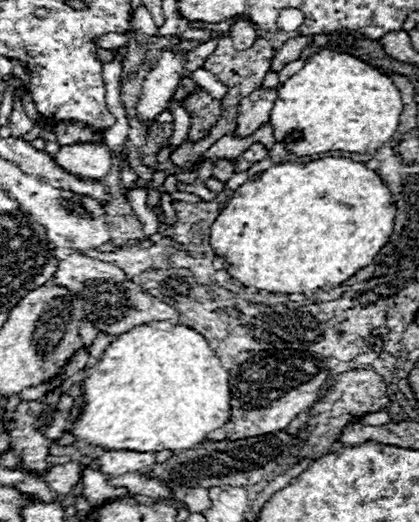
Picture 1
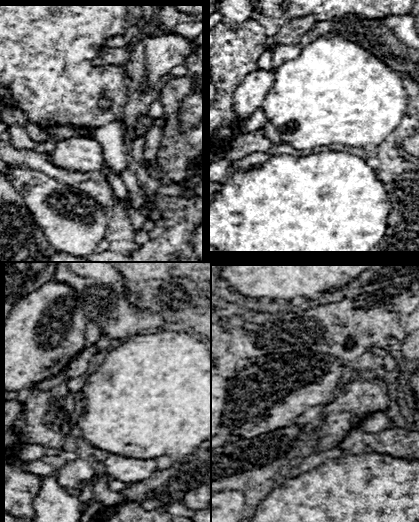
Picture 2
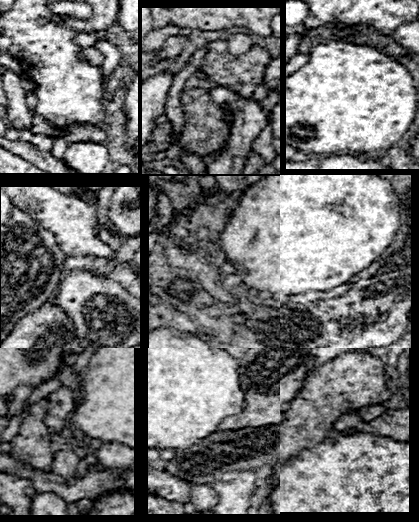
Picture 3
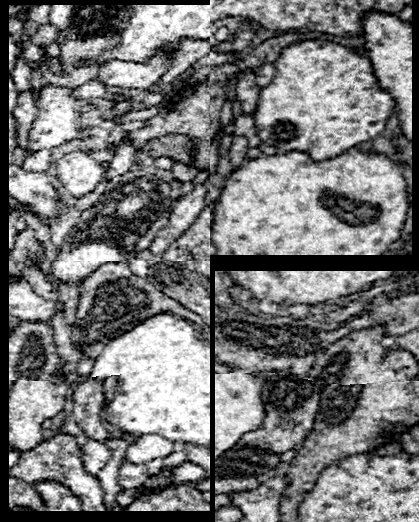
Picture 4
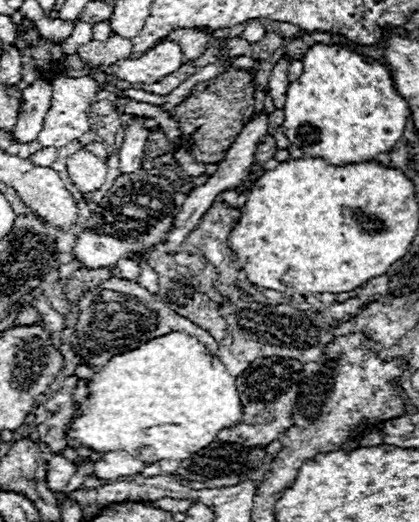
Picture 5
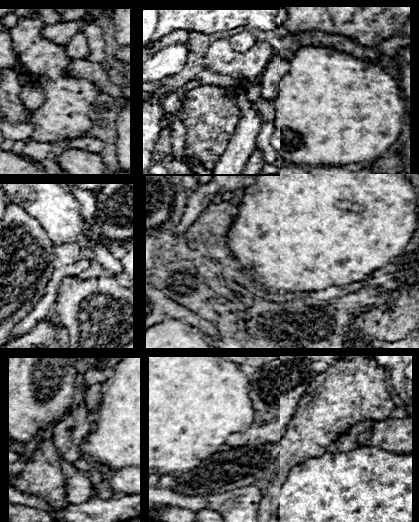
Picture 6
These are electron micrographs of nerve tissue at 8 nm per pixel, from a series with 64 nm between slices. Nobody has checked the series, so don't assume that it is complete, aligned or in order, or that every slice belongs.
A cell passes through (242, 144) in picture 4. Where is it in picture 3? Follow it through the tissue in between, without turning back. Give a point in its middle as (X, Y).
(254, 164)

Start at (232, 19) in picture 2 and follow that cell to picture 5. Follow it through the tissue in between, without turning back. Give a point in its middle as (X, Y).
(254, 33)

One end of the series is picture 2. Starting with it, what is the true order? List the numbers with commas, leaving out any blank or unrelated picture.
2, 1, 3, 6, 5, 4

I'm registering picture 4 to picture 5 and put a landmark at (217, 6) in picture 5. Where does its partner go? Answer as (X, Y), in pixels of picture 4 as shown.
(201, 14)

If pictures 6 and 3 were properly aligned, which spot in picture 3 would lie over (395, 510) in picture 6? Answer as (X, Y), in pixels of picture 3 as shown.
(403, 496)

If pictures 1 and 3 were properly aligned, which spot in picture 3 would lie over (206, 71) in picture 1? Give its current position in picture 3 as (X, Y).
(202, 72)

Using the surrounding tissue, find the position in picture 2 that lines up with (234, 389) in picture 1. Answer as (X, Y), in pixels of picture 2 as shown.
(234, 394)

